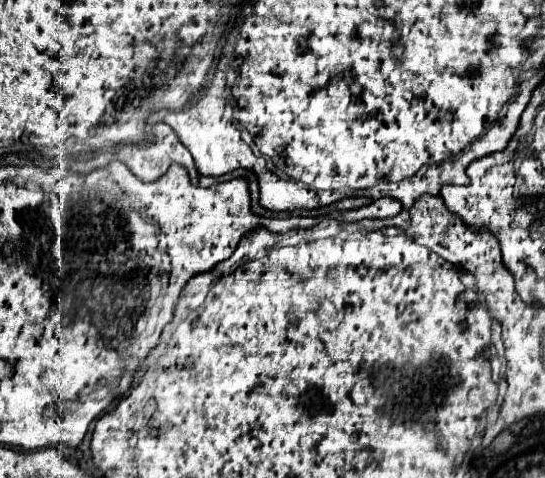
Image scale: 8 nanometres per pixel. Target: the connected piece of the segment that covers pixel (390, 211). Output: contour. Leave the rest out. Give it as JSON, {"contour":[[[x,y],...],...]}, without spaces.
{"contour":[[[384,197],[384,199],[378,199],[378,201],[372,201],[372,215],[366,215],[366,217],[372,217],[372,219],[386,219],[386,217],[394,217],[402,211],[402,205],[400,201],[396,199],[390,199],[390,197]]]}

